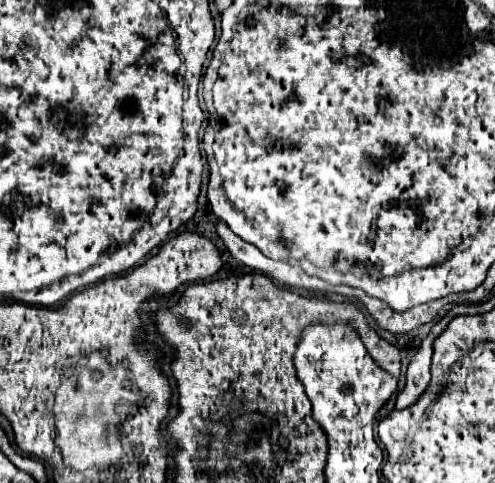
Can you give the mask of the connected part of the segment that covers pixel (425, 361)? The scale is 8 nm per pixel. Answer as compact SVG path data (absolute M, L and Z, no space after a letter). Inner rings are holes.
M474 303L468 305L454 305L426 335L426 339L422 341L418 353L410 359L408 371L406 371L406 385L404 389L398 393L396 397L396 409L404 409L408 405L412 405L422 391L426 391L428 383L430 383L430 361L432 361L432 343L438 337L438 333L456 317L456 315L468 315L474 313Z

